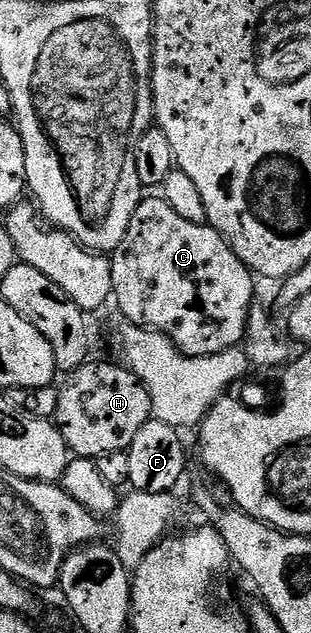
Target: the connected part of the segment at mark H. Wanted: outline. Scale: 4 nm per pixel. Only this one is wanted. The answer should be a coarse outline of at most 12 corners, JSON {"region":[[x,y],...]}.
{"region":[[92,359],[59,390],[73,458],[127,451],[152,417],[123,364]]}

